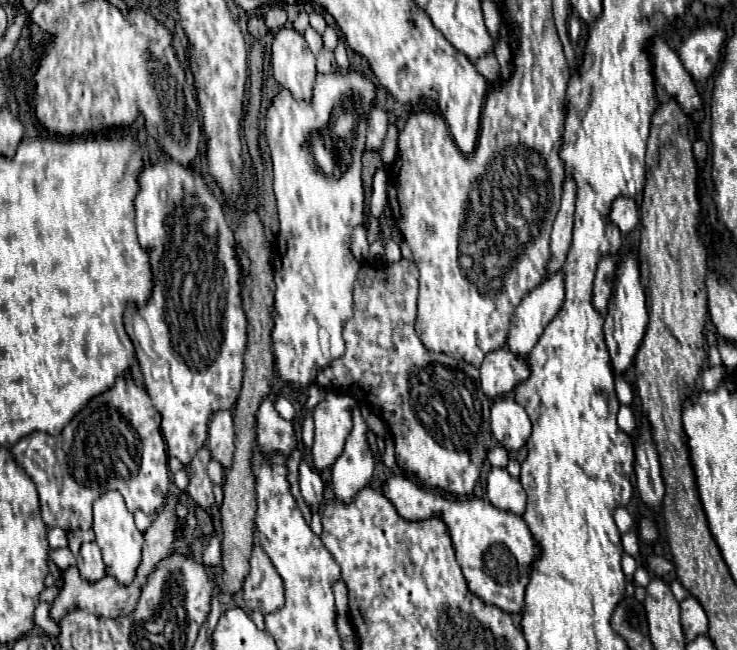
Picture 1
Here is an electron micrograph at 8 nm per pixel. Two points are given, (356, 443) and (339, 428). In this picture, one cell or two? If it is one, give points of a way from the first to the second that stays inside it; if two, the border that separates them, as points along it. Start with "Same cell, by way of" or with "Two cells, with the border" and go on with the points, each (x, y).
Two cells, with the border (331, 469), (335, 465), (336, 459), (339, 459), (339, 456), (343, 453), (348, 435), (351, 435), (353, 429), (351, 410), (357, 404)

